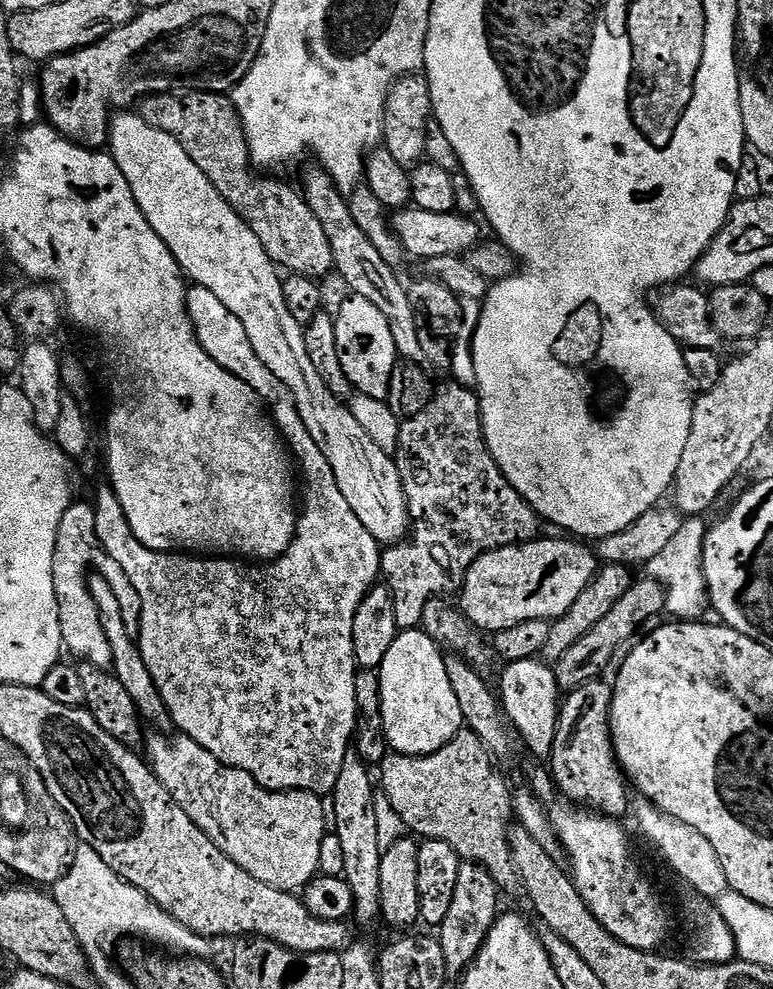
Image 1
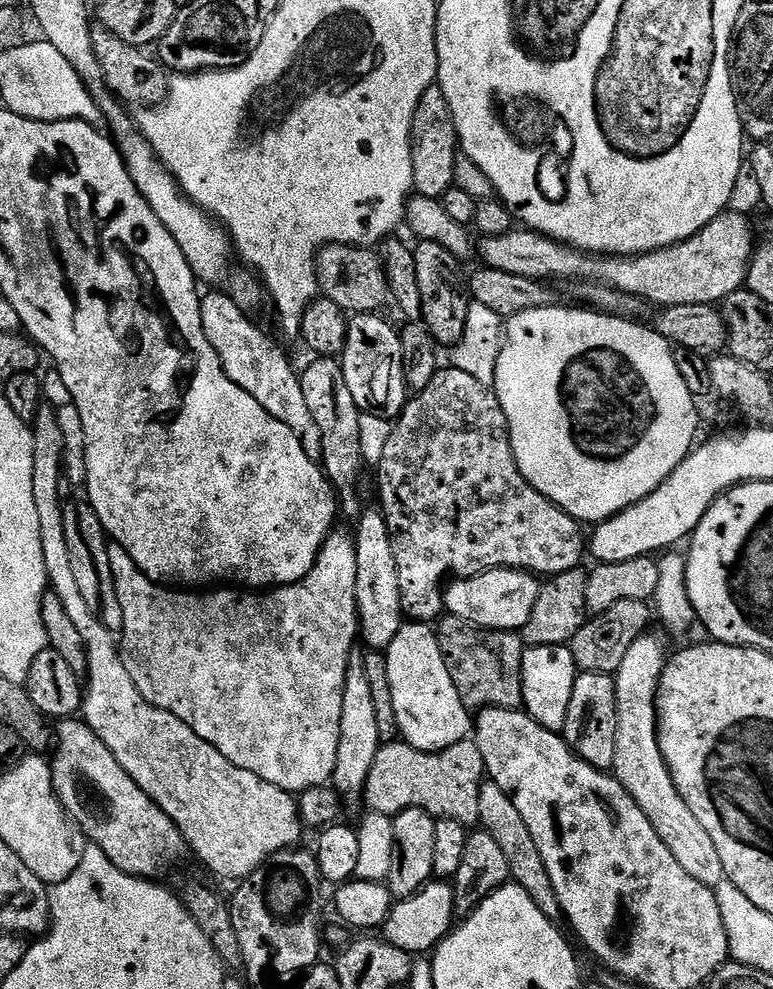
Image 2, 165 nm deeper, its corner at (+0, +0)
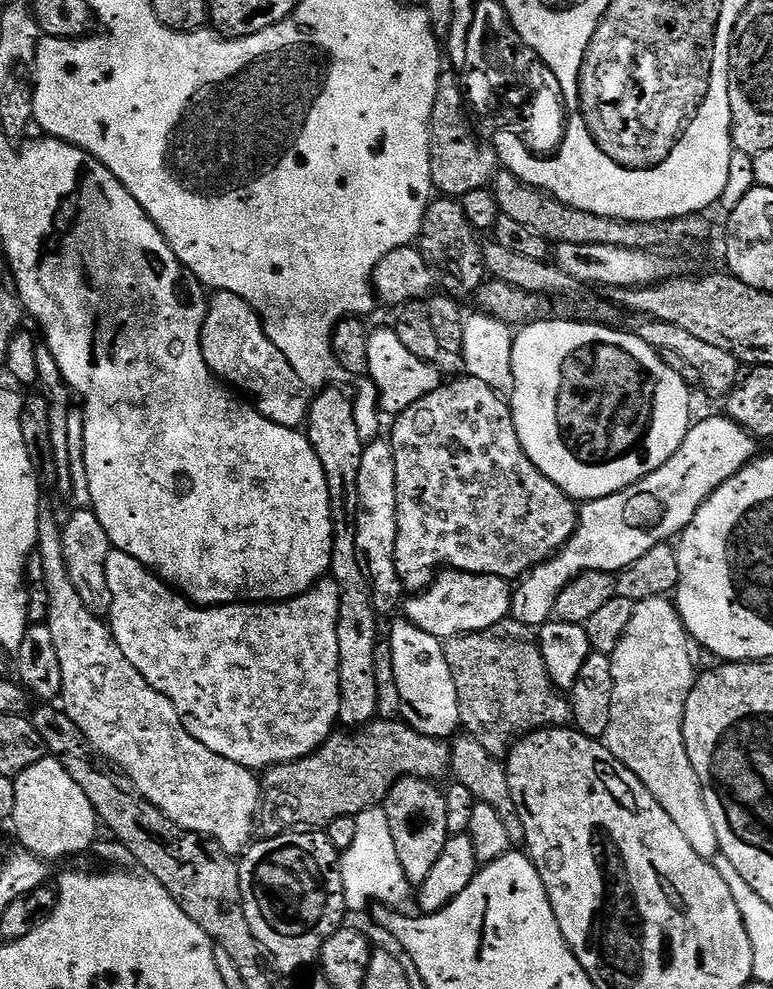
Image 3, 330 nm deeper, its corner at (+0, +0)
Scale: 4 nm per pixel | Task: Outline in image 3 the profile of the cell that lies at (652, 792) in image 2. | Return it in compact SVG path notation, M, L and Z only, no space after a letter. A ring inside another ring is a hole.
M668 596L646 598L637 603L634 618L630 618L630 626L622 642L618 642L610 657L614 698L610 702L610 726L602 740L610 754L614 754L614 758L625 764L644 783L646 790L654 794L658 806L670 814L678 830L682 830L682 835L690 841L690 846L694 846L694 851L703 860L712 860L720 850L718 833L714 830L714 821L710 819L710 810L706 810L702 782L698 782L698 774L694 774L694 766L690 766L690 754L686 754L684 741L686 698L698 675L697 665L692 664L687 649L689 641L689 634L680 620L680 609Z

